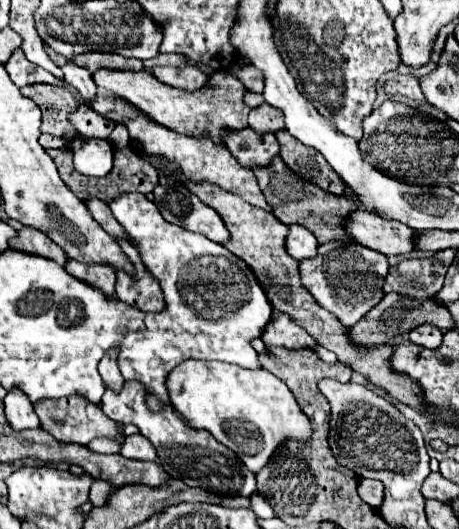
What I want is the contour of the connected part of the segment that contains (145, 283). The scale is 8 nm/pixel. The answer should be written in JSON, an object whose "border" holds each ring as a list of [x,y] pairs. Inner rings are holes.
{"border":[[[119,240],[123,252],[129,256],[129,260],[133,262],[135,270],[137,270],[137,280],[129,278],[125,272],[117,274],[117,296],[129,304],[139,308],[141,312],[161,312],[161,308],[165,308],[165,298],[161,296],[161,286],[157,284],[157,280],[151,276],[151,272],[145,268],[141,254],[127,242],[127,240]]]}

